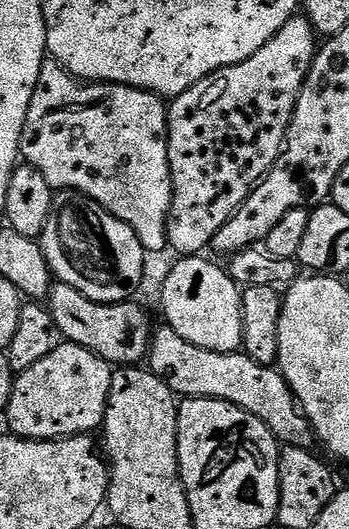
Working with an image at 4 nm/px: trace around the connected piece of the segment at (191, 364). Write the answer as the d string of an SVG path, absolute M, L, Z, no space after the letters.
M160 324L153 329L146 355L146 366L181 399L226 400L250 412L250 416L258 416L258 420L262 420L262 424L270 428L277 442L284 446L312 450L317 445L316 433L296 402L290 384L286 384L286 380L280 375L279 369L258 364L248 354L223 354L198 348L190 344L190 340L182 340L182 336L178 336L172 326Z

